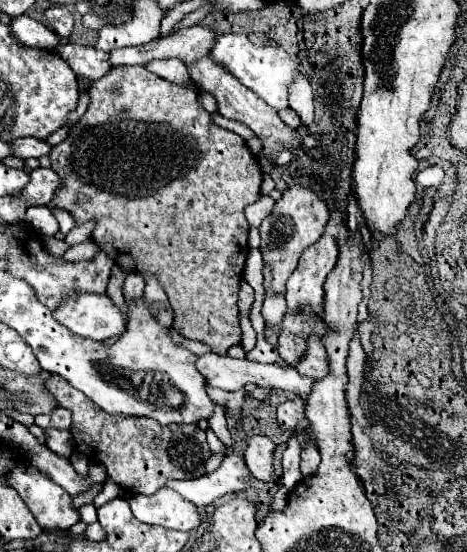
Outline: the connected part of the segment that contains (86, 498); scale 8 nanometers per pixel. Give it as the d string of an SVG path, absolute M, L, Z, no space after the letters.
M104 484L93 485L88 491L73 498L73 507L80 508L83 505L93 503L94 498L102 491Z

